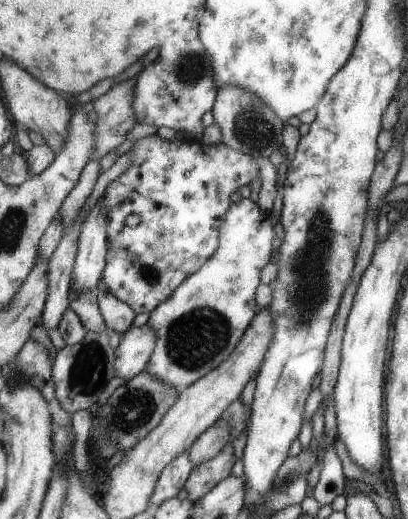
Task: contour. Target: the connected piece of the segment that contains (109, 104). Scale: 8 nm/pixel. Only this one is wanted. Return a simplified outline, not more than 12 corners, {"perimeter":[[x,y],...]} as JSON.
{"perimeter":[[138,76],[120,81],[93,101],[97,147],[104,158],[124,144],[139,122]]}

